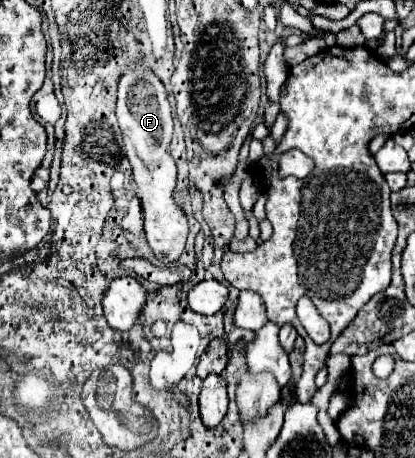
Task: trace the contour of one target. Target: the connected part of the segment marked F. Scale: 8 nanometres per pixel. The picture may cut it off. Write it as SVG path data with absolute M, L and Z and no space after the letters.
M135 64L133 68L127 68L127 72L121 76L117 118L123 132L125 152L133 168L137 198L141 200L147 242L159 262L173 264L183 254L189 228L185 212L173 198L177 186L177 166L169 154L169 142L173 134L171 104L167 100L163 84L149 68L141 68L139 64Z

